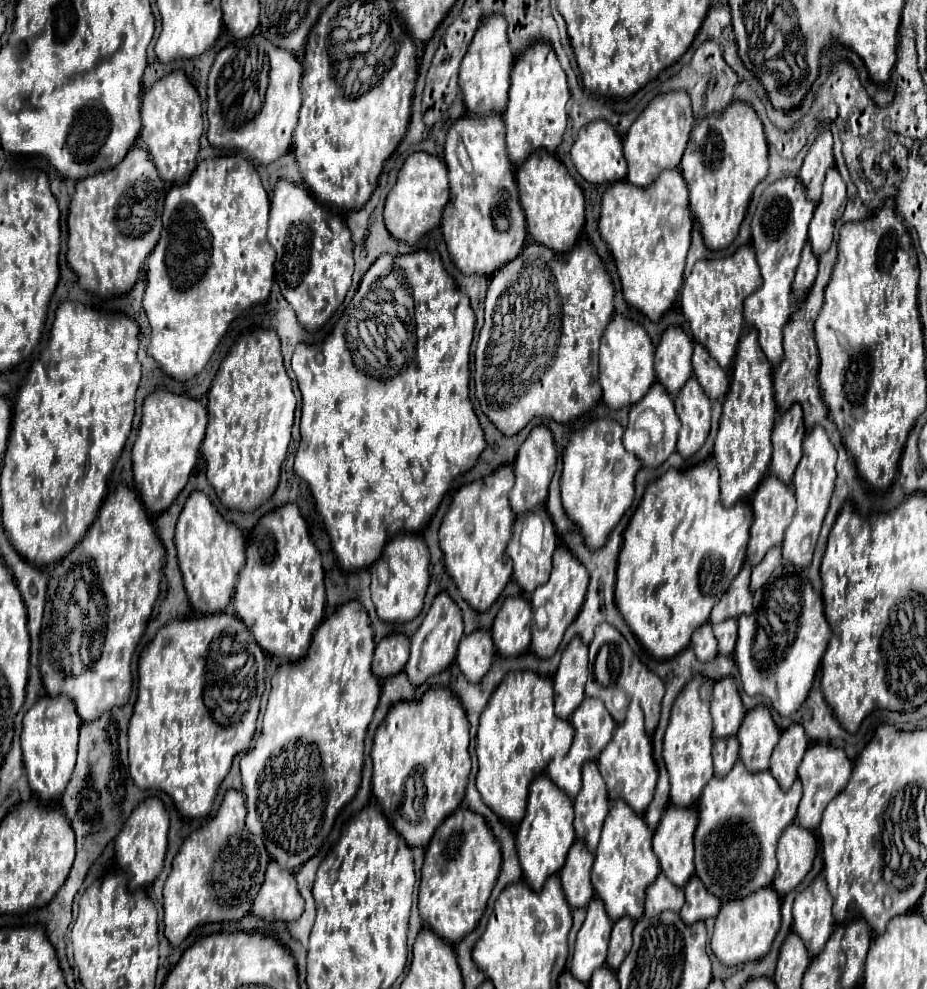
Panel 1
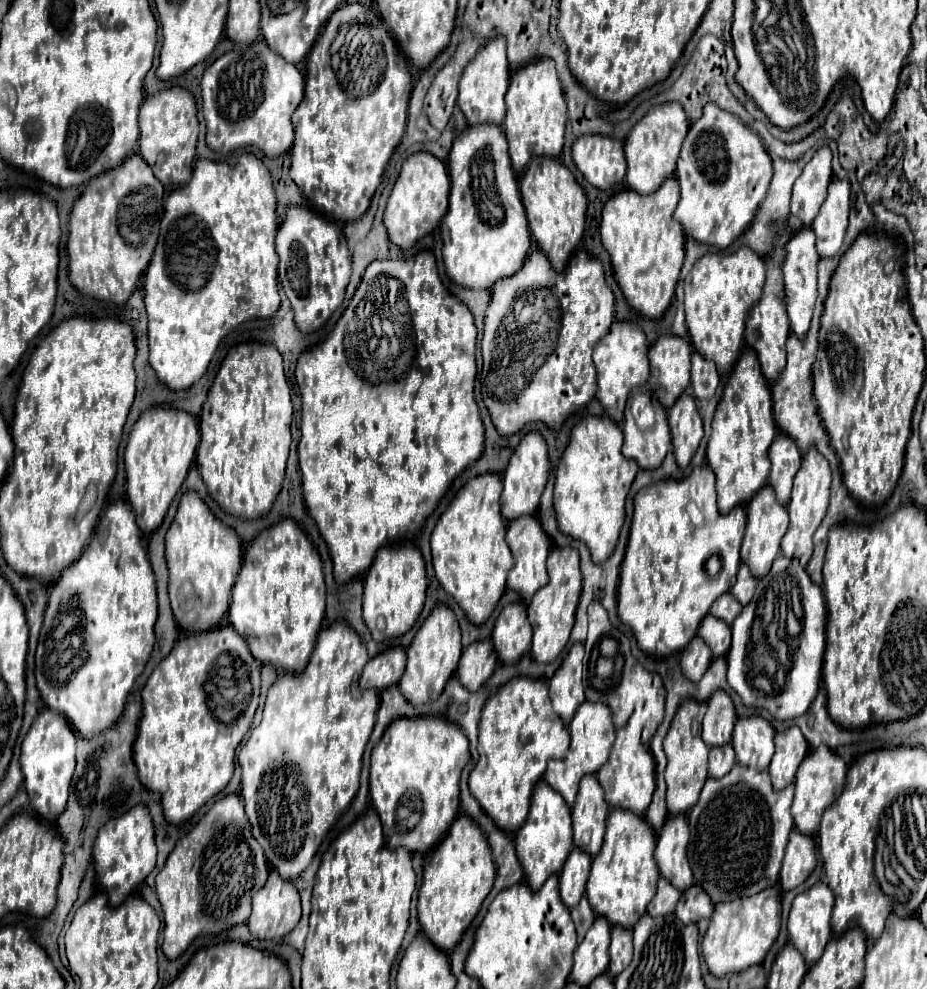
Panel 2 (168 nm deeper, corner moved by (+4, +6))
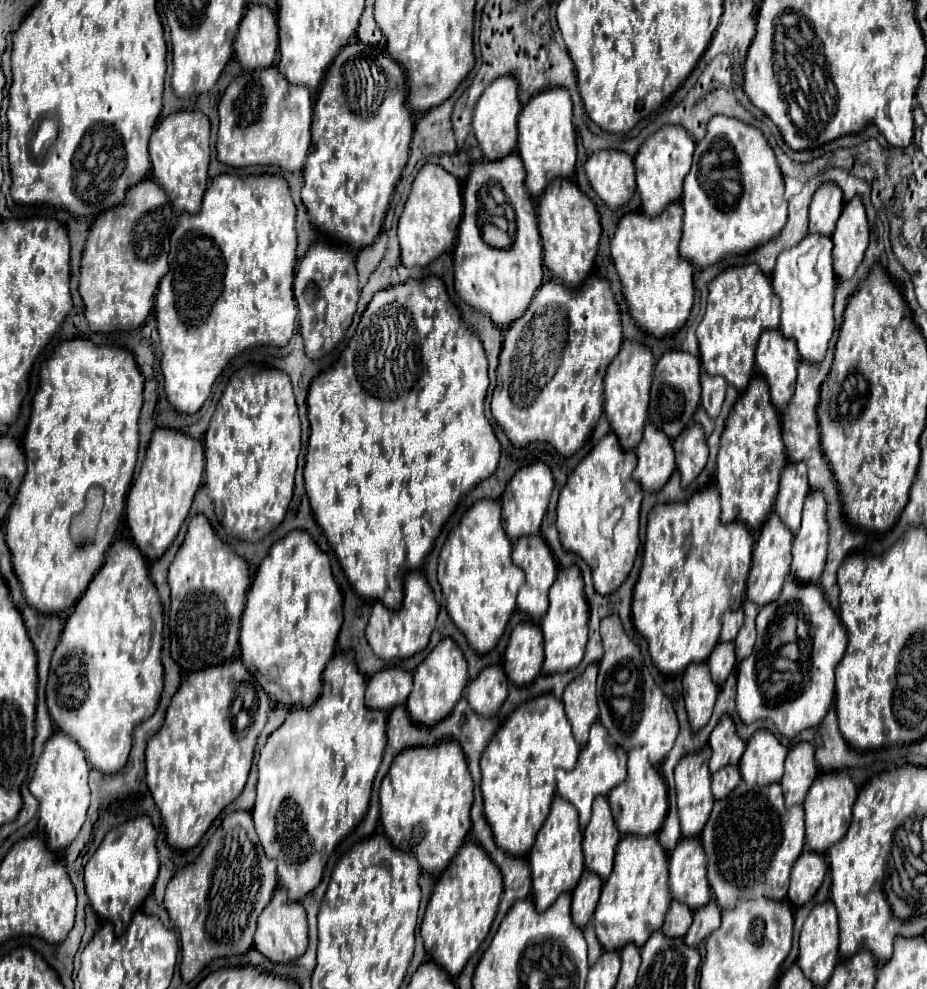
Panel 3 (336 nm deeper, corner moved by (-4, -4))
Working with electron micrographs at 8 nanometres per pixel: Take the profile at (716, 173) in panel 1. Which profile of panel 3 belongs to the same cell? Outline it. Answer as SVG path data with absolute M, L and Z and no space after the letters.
M716 115L708 123L708 133L696 143L694 163L684 179L682 193L684 207L684 233L680 241L680 257L692 265L706 269L726 255L744 255L780 235L788 219L788 203L784 199L784 179L776 163L776 155L760 129L738 121L734 117Z

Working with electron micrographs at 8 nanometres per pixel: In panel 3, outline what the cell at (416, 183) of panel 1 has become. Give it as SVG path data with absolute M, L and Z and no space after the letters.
M426 163L410 189L408 201L398 221L398 239L402 247L402 265L406 267L426 267L438 255L452 249L458 235L458 225L462 219L462 187L460 181L444 171L440 165Z

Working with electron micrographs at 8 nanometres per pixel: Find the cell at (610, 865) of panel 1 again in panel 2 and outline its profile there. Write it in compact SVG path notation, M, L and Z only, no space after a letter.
M626 809L610 811L610 815L606 819L604 845L602 845L600 853L592 859L592 869L590 869L590 877L588 877L588 885L586 885L586 895L588 895L592 909L596 913L602 913L610 921L610 925L626 925L628 929L632 929L636 925L636 921L646 913L646 905L652 901L656 881L660 877L658 867L652 857L654 847L656 847L656 833L654 833L654 829L650 829L650 825L646 825L646 819L642 819L634 813L626 813Z

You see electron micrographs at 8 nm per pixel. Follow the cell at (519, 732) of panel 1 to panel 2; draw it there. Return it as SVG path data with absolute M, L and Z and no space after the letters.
M514 677L488 697L480 715L480 759L470 773L470 793L494 819L498 829L514 835L530 809L530 789L546 771L548 759L562 759L570 745L570 733L552 711L548 683L544 679Z

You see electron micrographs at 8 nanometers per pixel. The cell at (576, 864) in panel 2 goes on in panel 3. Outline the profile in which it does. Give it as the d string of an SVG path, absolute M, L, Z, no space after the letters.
M584 871L572 893L572 921L580 929L592 919L596 903L600 899L602 879L592 871Z

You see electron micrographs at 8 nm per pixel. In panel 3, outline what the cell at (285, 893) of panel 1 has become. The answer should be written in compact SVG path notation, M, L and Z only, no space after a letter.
M282 887L276 889L272 903L258 917L258 929L254 937L254 947L272 963L290 963L302 957L308 949L308 927L306 927L306 911L300 903L290 903L286 899L286 891Z

